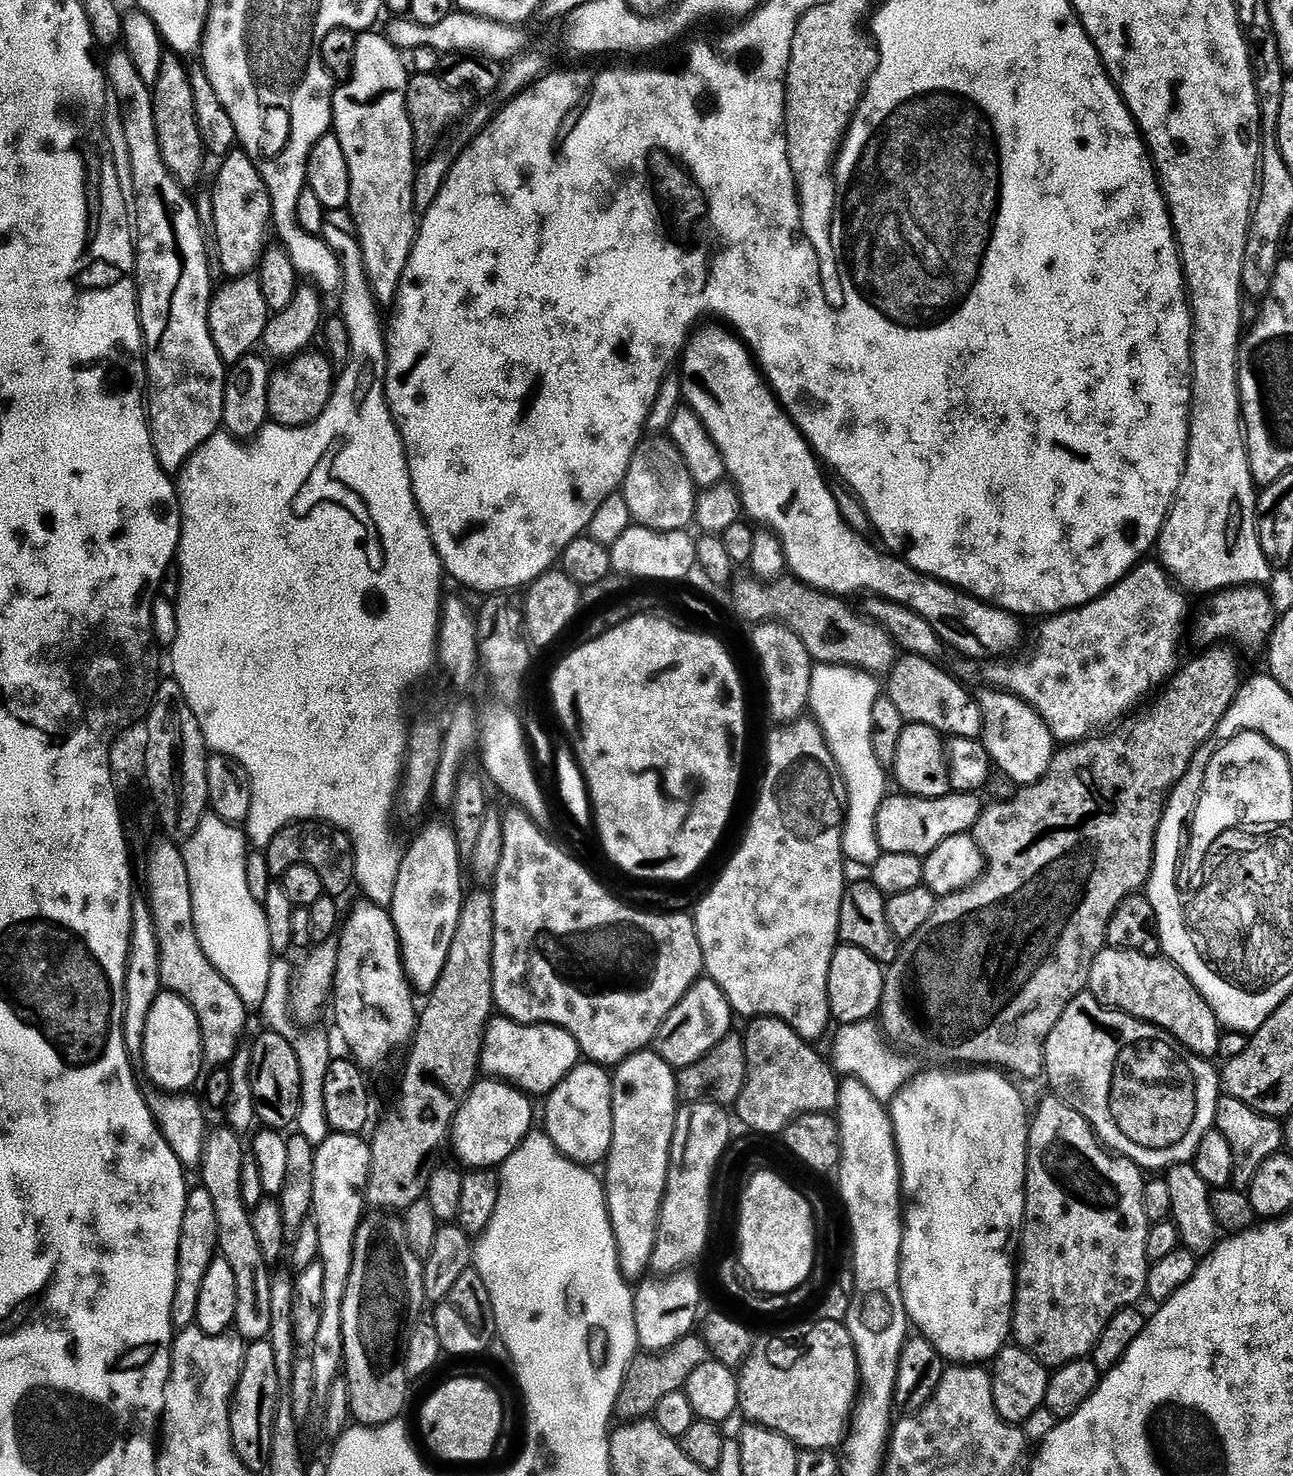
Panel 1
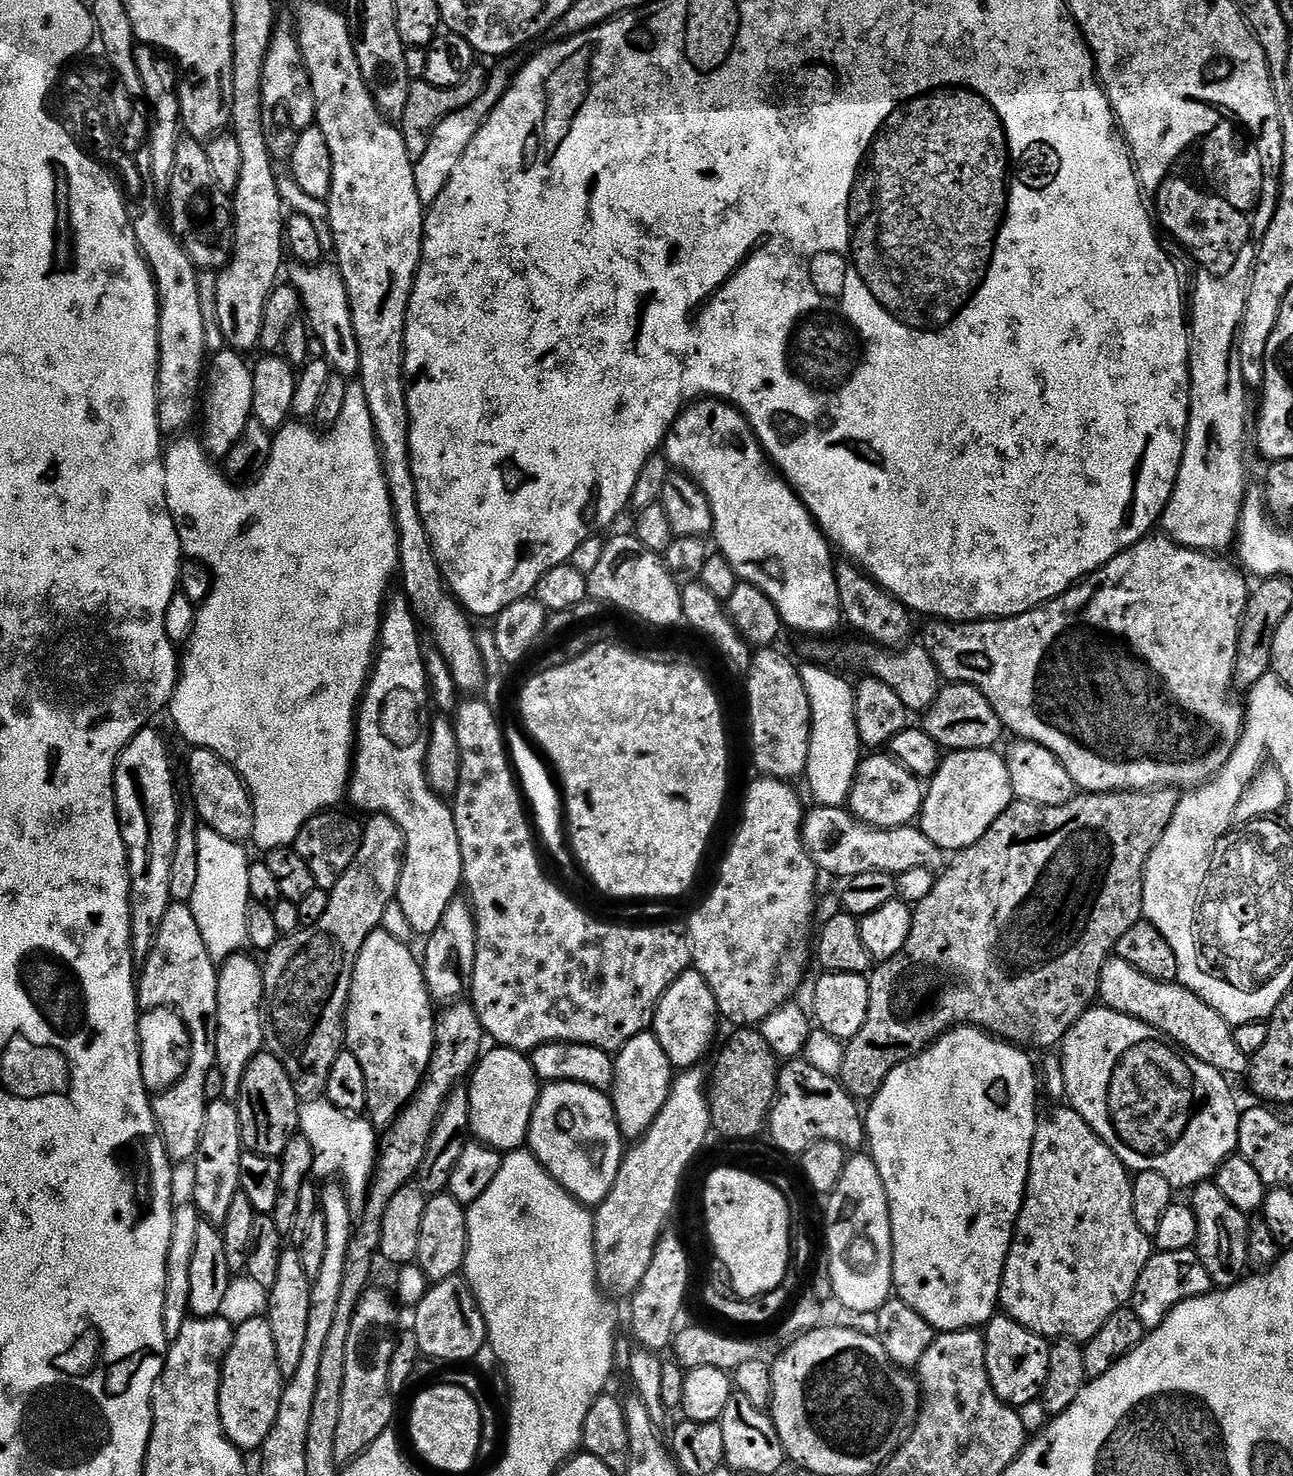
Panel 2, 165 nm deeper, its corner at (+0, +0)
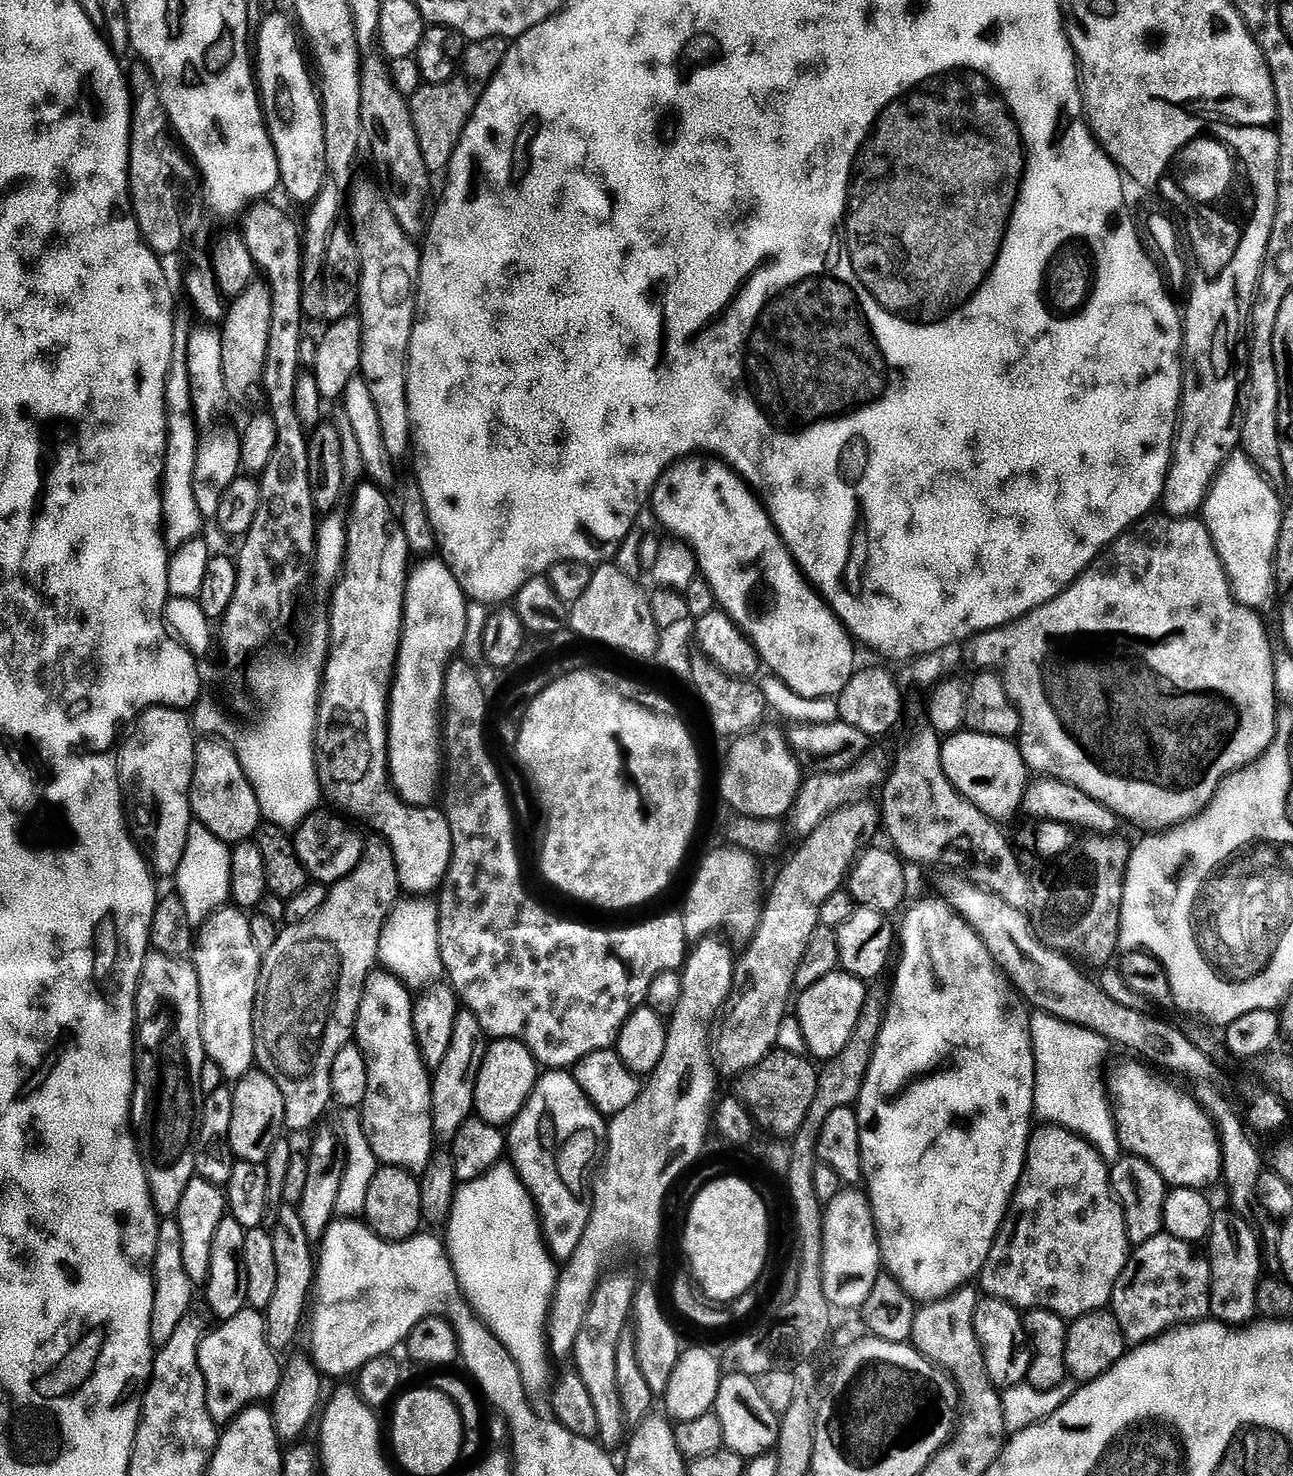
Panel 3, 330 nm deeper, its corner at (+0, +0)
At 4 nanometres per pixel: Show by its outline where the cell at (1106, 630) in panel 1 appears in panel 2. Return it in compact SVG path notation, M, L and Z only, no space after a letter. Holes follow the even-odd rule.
M1153 535L1151 538L1145 538L1135 545L1134 551L1131 553L1132 565L1124 572L1124 577L1117 582L1113 588L1104 588L1081 612L1072 612L1069 616L1056 616L1051 620L1048 616L1043 616L1043 611L1033 610L1022 614L1021 616L1010 616L1006 620L974 620L971 622L932 622L928 629L924 632L923 647L928 649L930 658L934 662L937 672L945 681L955 682L958 684L969 684L977 688L980 693L990 702L990 706L994 706L994 710L998 714L1001 725L1005 729L1008 728L1013 732L1013 737L1021 740L1029 740L1038 746L1046 746L1046 750L1050 750L1050 754L1054 754L1064 763L1066 774L1070 774L1070 778L1076 783L1077 789L1084 792L1150 792L1157 788L1174 788L1177 790L1198 789L1201 785L1207 784L1213 777L1221 775L1224 772L1228 761L1233 759L1236 746L1239 743L1240 735L1244 731L1245 709L1239 704L1236 705L1232 701L1232 692L1234 693L1234 677L1236 675L1236 655L1240 649L1240 623L1244 621L1244 611L1248 605L1248 597L1250 595L1250 587L1244 581L1245 573L1243 571L1236 572L1237 565L1231 564L1228 560L1220 560L1219 555L1209 554L1206 552L1197 552L1194 548L1183 548L1182 545L1169 540L1167 535Z

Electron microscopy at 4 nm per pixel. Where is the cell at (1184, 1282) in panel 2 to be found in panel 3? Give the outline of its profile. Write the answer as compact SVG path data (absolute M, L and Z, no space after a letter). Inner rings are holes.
M1161 1234L1150 1242L1135 1245L1114 1286L1110 1310L1122 1326L1129 1345L1146 1344L1186 1324L1209 1319L1212 1311L1212 1266L1207 1255L1196 1253L1193 1245Z

